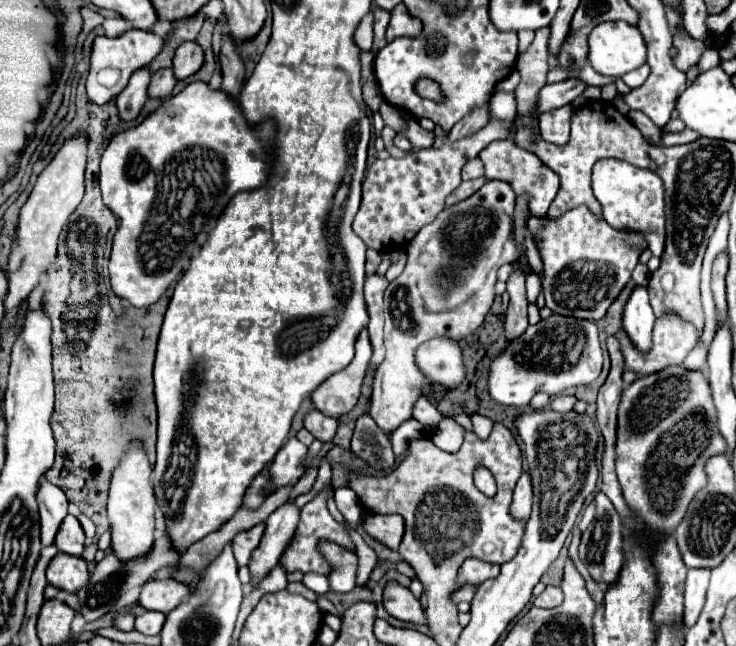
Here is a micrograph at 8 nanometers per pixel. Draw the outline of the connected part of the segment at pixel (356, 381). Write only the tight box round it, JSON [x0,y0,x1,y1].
[310,329,372,419]

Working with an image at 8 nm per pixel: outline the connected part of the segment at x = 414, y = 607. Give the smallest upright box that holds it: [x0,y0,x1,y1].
[384,581,426,625]

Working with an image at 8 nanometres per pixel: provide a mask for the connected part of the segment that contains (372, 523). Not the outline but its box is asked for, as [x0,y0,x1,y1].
[362,515,404,549]

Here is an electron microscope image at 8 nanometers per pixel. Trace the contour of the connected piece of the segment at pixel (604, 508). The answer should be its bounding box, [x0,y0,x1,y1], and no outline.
[580,493,624,583]

